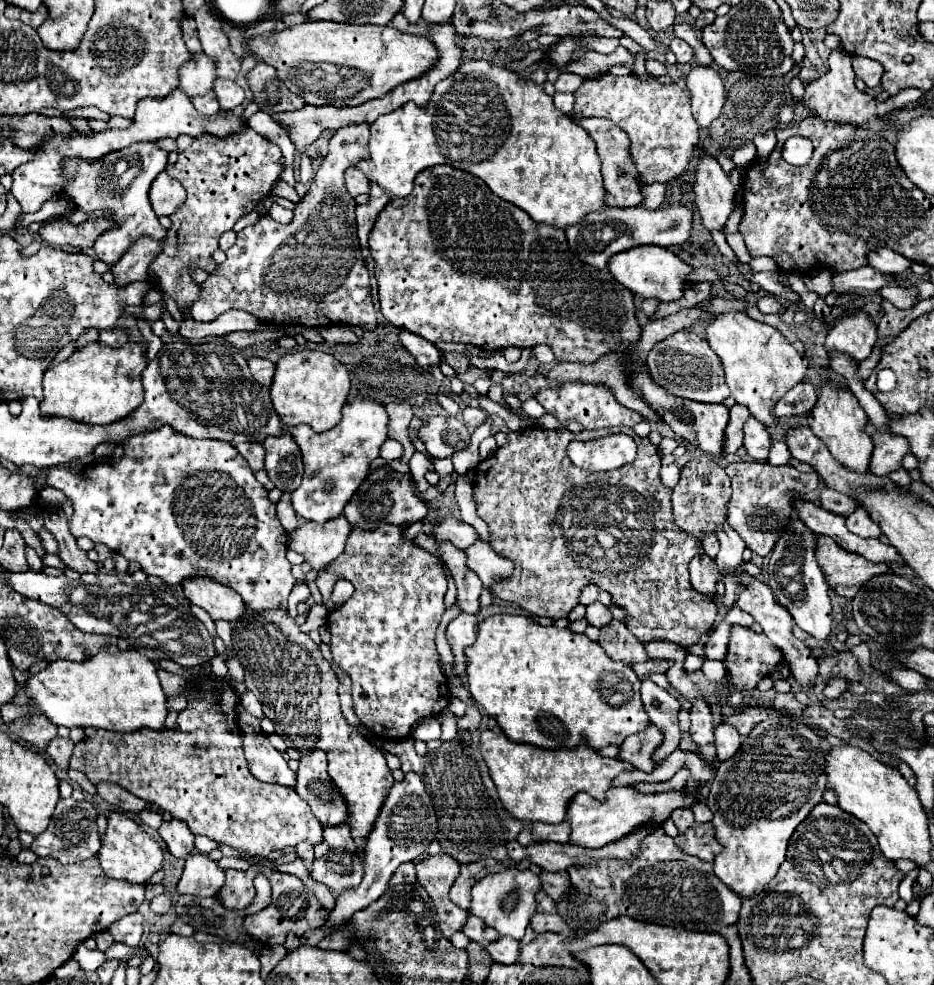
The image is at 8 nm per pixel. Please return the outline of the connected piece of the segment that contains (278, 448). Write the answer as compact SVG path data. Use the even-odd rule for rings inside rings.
M289 433L279 437L269 435L263 441L265 447L265 469L269 479L281 491L295 491L303 477L303 459L299 445Z

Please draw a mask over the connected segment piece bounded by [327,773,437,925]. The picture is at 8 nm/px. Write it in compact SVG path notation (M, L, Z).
M407 773L403 781L395 781L389 789L379 817L371 829L371 833L365 839L365 851L363 851L363 863L365 863L365 877L363 883L355 891L345 891L339 895L335 909L329 913L327 923L339 925L351 919L351 915L367 905L371 905L375 899L379 899L387 883L393 875L393 871L407 861L415 861L419 855L427 851L431 841L435 841L437 835L437 819L435 809L431 803L431 797L425 789L425 783L417 773Z

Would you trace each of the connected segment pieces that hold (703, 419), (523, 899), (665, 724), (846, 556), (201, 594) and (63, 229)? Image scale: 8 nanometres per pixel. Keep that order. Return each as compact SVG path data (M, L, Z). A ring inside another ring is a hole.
M645 365L641 367L639 373L631 375L631 383L633 389L637 393L641 393L645 397L647 403L651 403L651 407L655 407L663 421L685 441L689 441L691 445L699 447L701 451L709 453L709 455L723 455L723 447L725 447L725 427L729 423L729 409L725 405L717 405L717 403L697 403L697 401L687 401L687 399L679 399L675 395L667 395L667 391L655 387L655 383L651 383L651 377L647 375Z
M507 867L501 873L483 877L473 887L473 901L471 901L469 913L481 917L489 927L497 929L499 935L509 935L509 937L521 941L533 913L537 911L535 909L537 907L535 895L537 895L539 889L541 889L541 879L531 869L521 871L521 869L515 869L515 867Z
M651 679L641 681L641 699L643 699L643 707L645 707L651 723L655 723L665 735L661 747L657 747L655 753L651 755L653 767L659 767L659 763L671 751L675 751L681 741L681 733L679 733L679 725L677 725L679 701L671 693L667 693L659 685L655 685Z
M827 535L819 537L817 561L829 587L847 599L853 599L869 579L891 571L887 563L873 563L857 553L841 549L833 539L827 539Z
M191 579L191 583L183 583L185 597L193 603L203 607L211 619L241 619L245 615L245 603L231 591L229 587L221 587L221 583L215 583L213 579Z
M65 219L47 223L39 229L41 241L49 243L49 245L71 245L71 247L93 247L93 241L97 239L97 235L101 235L105 229L115 227L113 221L105 221L105 219L87 219L79 225L69 225Z

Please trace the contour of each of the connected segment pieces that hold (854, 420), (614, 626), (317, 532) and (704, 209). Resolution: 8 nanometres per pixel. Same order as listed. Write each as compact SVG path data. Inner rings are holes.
M821 371L821 375L823 375L825 383L821 387L821 393L819 393L815 407L807 415L809 427L827 445L827 449L835 461L839 461L843 467L847 467L851 471L869 473L869 463L871 463L871 455L873 455L873 441L871 441L871 435L865 431L869 419L853 393L837 391L827 381L827 377L829 377L827 371Z
M617 619L611 621L611 625L601 629L599 645L605 649L605 653L613 661L621 661L627 665L643 663L649 659L643 643L625 627L625 623L621 623Z
M343 515L323 525L307 521L295 529L289 547L301 553L305 557L305 563L309 563L313 571L323 571L327 563L343 553L349 531L351 525Z
M709 155L699 161L695 179L695 205L709 233L725 227L729 215L735 209L735 197L743 189L741 181L743 175L739 169L725 173Z

